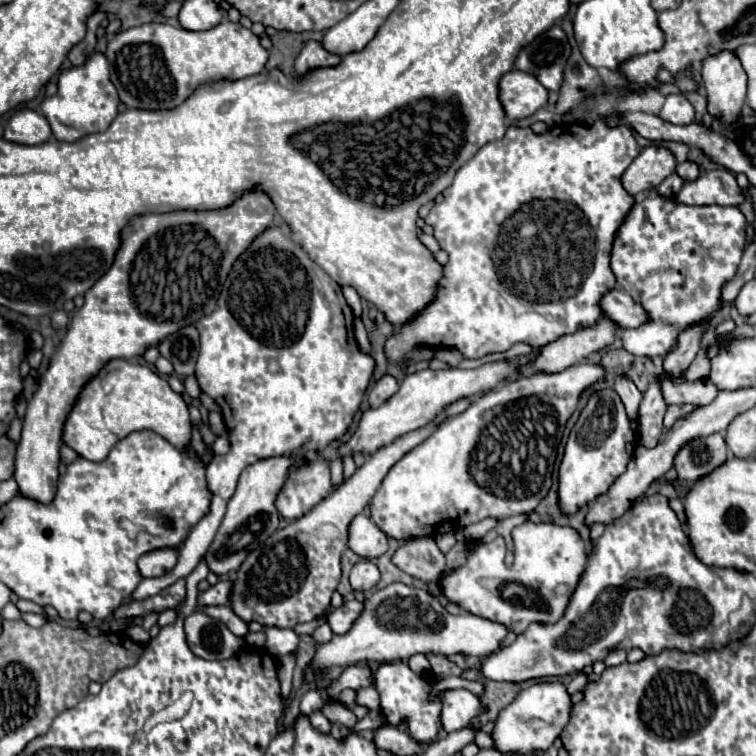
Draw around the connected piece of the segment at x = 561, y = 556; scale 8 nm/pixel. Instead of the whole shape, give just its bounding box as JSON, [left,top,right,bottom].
[440,522,586,634]

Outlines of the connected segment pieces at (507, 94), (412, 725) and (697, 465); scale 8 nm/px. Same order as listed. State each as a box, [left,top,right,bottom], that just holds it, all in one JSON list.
[[500,70,548,120],[374,662,442,744],[674,432,728,482]]

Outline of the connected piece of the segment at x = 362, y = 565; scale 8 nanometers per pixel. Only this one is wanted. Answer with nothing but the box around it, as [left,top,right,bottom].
[350,560,380,592]

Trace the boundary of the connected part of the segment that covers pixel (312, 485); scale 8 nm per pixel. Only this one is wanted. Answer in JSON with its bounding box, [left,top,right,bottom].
[276,460,330,520]

